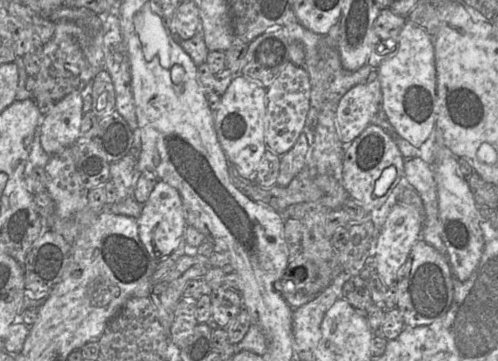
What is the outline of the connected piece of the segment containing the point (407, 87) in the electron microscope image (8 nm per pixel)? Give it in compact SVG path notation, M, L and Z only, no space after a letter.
M405 18L395 52L382 61L377 71L386 118L401 138L420 147L433 132L438 116L435 50L430 36Z

